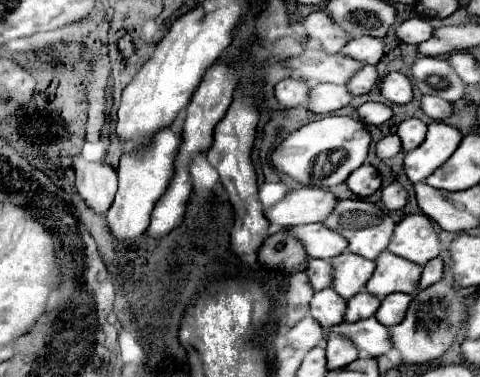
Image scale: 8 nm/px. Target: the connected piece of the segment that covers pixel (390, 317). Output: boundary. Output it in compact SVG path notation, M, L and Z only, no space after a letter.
M400 292L382 298L382 304L380 304L378 312L376 312L378 322L384 324L384 326L394 326L394 324L402 322L410 300L412 300L410 294L400 294Z

